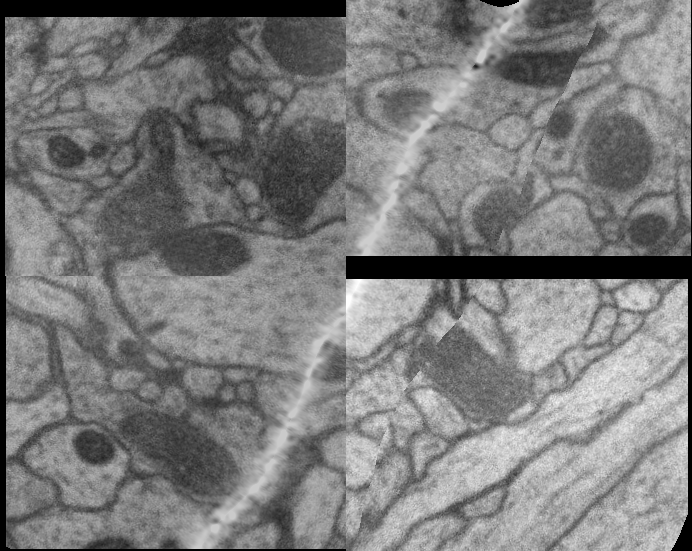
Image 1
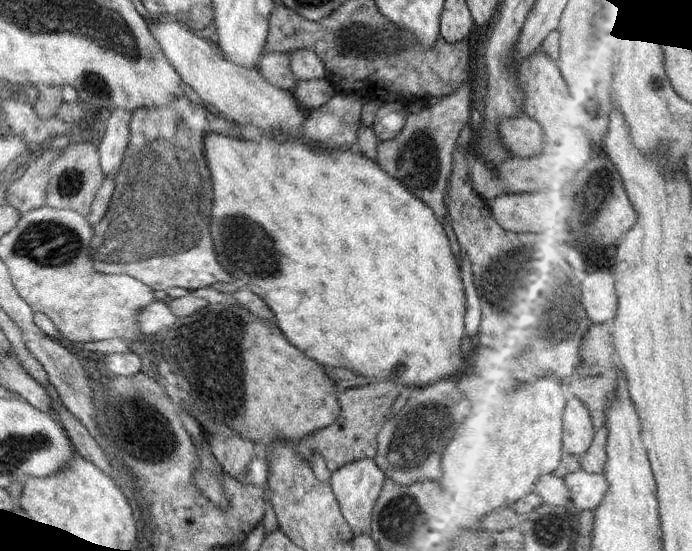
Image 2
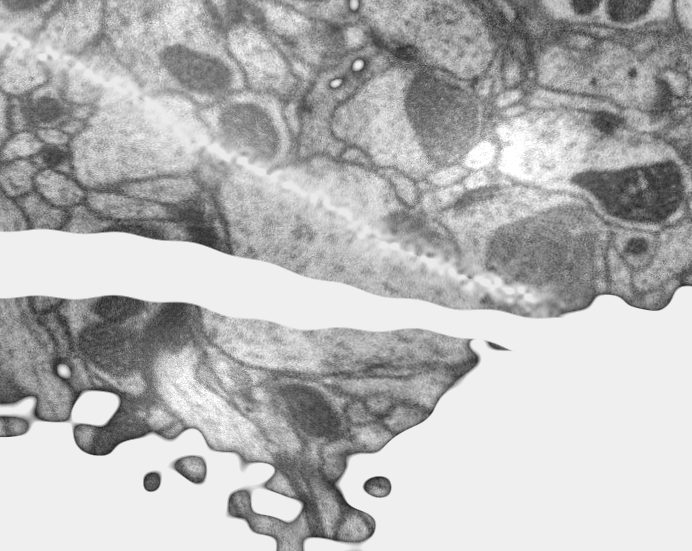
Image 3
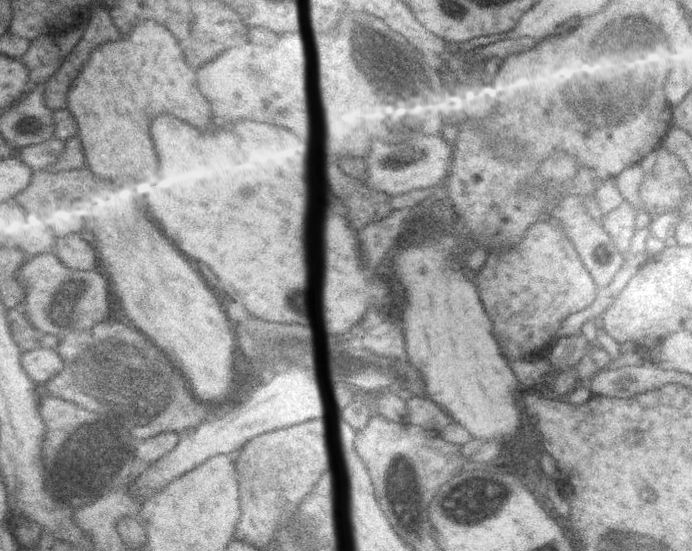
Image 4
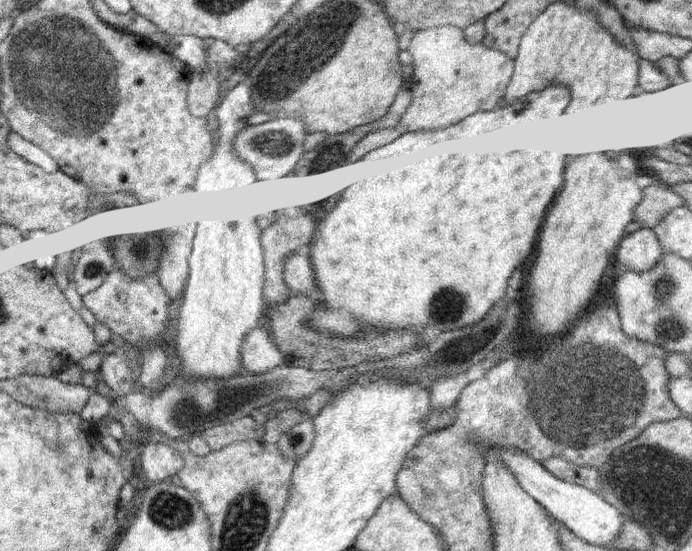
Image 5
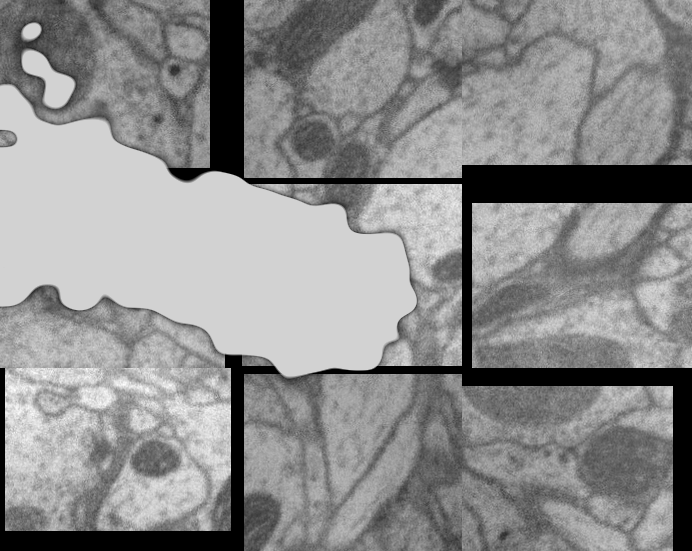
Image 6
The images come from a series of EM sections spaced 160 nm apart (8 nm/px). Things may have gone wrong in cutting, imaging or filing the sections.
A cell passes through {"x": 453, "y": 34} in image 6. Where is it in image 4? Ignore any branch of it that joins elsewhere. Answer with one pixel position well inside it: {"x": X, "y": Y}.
{"x": 277, "y": 85}

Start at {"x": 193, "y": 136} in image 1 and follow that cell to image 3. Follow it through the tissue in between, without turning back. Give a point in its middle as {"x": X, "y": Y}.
{"x": 479, "y": 156}

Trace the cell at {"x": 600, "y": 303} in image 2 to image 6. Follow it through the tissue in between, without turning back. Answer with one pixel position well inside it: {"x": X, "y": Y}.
{"x": 667, "y": 390}

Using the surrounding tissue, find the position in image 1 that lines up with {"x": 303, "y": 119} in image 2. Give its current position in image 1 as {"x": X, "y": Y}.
{"x": 177, "y": 355}

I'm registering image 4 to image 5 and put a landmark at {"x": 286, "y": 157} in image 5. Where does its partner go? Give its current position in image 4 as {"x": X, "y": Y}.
{"x": 359, "y": 170}

